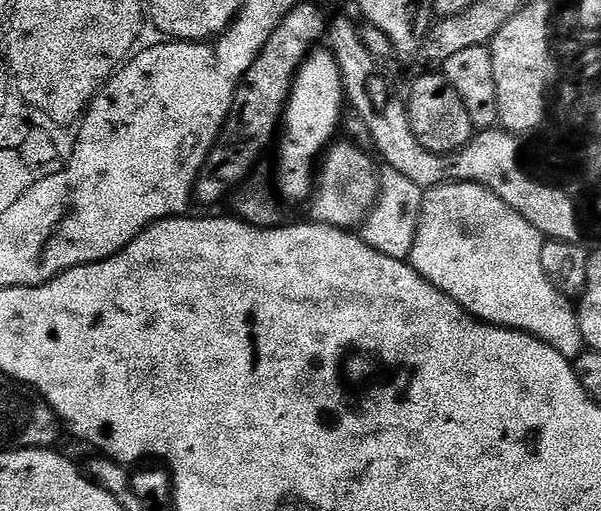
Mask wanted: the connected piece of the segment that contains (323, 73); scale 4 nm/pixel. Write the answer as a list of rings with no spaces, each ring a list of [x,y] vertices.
[[[328,48],[314,49],[295,76],[289,103],[285,106],[283,129],[279,134],[281,151],[277,154],[275,190],[284,201],[286,198],[289,202],[308,203],[315,189],[315,167],[330,143],[338,137],[341,109],[346,109],[346,106],[345,89],[333,51]]]

